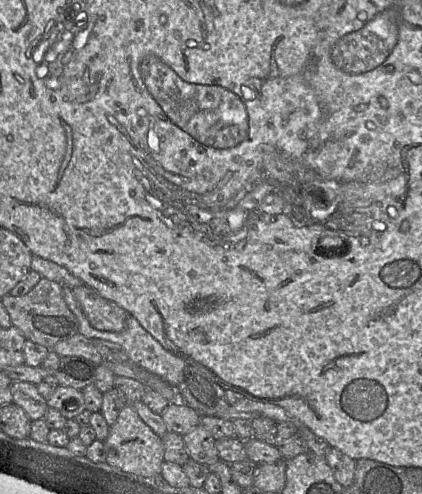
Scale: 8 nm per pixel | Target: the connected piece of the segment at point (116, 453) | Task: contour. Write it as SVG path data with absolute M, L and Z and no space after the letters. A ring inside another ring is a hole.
M131 404L121 409L119 415L105 439L106 462L123 471L140 476L161 474L164 463L164 445L162 437L156 434L140 417Z

